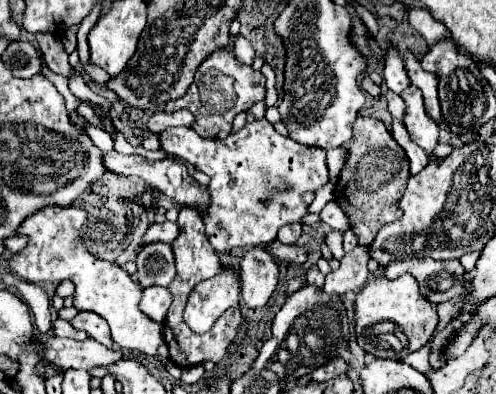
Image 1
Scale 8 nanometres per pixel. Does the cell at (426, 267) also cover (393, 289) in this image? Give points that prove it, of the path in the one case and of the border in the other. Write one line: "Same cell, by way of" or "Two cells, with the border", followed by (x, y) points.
Two cells, with the border (385, 277), (395, 279), (406, 273), (412, 274), (418, 280), (421, 292), (427, 297), (427, 300), (432, 301), (436, 305)

